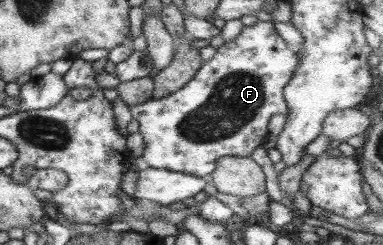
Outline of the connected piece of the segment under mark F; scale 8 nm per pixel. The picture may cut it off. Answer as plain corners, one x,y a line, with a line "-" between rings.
256,21
253,25
244,25
236,38
228,42
215,49
211,59
203,61
192,79
178,91
160,99
128,105
132,119
138,122
137,132
144,144
141,157
148,167
204,177
221,157
249,157
268,134
268,119
276,113
286,115
282,89
294,73
294,67
298,67
298,57
278,35
274,23

